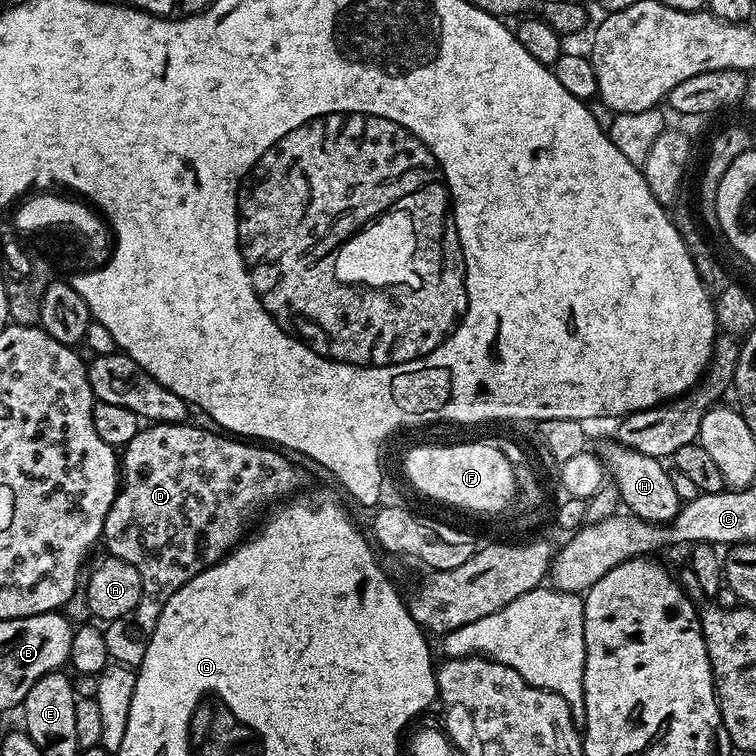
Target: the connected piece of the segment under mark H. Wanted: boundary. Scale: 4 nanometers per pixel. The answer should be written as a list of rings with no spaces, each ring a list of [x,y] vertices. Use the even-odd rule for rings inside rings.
[[[611,442],[602,451],[602,463],[606,469],[607,475],[610,477],[611,483],[616,487],[620,494],[620,503],[631,515],[649,520],[655,524],[667,524],[669,520],[674,519],[680,513],[680,505],[682,501],[678,498],[678,494],[674,490],[674,482],[672,481],[672,472],[667,467],[663,468],[661,461],[655,456],[647,456],[638,450],[628,448],[625,444],[619,442]]]

